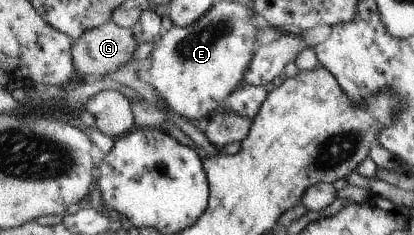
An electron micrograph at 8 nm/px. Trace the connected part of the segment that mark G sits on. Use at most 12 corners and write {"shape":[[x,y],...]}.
{"shape":[[114,20],[75,39],[78,78],[95,81],[136,58],[135,30]]}

